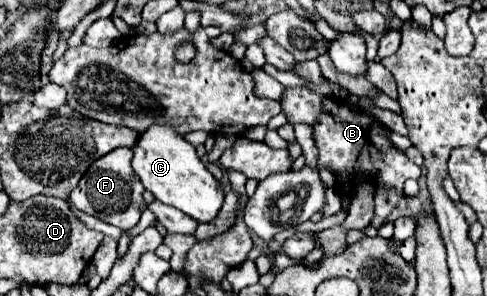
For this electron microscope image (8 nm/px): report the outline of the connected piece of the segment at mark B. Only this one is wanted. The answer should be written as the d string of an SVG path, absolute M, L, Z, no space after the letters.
M306 86L286 88L280 98L282 112L286 114L290 124L308 124L314 130L314 144L318 148L318 166L326 168L336 178L336 190L342 198L352 198L356 190L364 182L374 184L374 218L370 222L372 228L382 228L390 212L402 200L402 186L408 178L420 178L420 168L404 154L404 150L396 148L386 128L366 114L360 108L350 108L346 102L334 96L318 94Z

